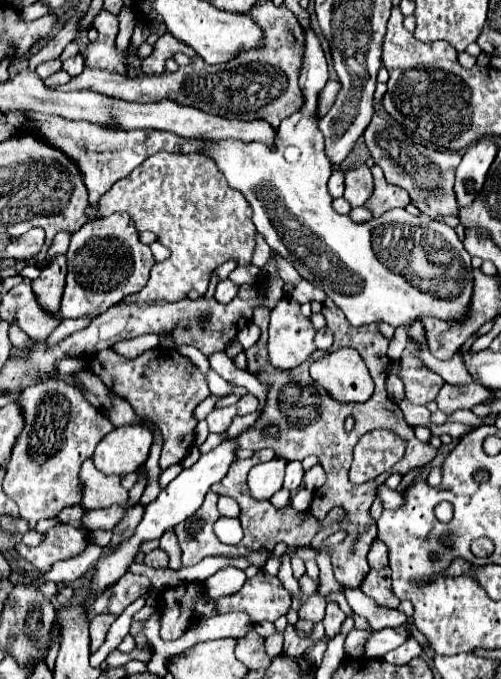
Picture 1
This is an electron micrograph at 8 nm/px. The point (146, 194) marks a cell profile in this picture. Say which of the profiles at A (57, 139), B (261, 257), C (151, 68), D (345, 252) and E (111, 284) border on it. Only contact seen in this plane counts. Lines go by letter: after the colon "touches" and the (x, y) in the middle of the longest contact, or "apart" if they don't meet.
A: touches (138, 166)
B: touches (254, 248)
C: apart
D: touches (232, 187)
E: touches (126, 215)

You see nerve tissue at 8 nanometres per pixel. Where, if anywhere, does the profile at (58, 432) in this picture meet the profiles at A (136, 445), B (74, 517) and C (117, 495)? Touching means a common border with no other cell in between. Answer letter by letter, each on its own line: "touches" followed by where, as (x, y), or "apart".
A: touches (101, 440)
B: touches (68, 506)
C: touches (81, 479)

